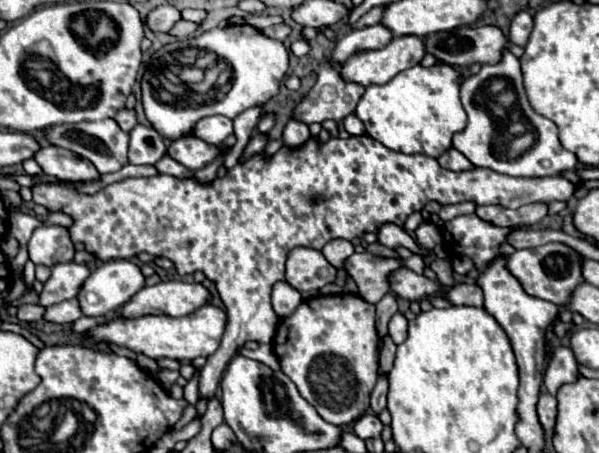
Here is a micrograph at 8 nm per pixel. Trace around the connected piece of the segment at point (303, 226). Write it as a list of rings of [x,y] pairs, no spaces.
[[[366,133],[350,135],[348,139],[332,137],[326,143],[320,143],[320,139],[312,135],[298,149],[282,147],[274,155],[260,151],[244,163],[228,169],[224,177],[216,177],[210,183],[200,183],[194,175],[178,179],[158,173],[154,177],[134,177],[110,183],[94,195],[80,193],[72,187],[72,181],[36,183],[30,189],[36,205],[42,205],[52,213],[66,213],[72,217],[72,225],[68,227],[70,239],[74,243],[82,243],[98,261],[130,259],[146,251],[154,257],[170,259],[180,275],[202,271],[210,281],[214,281],[228,311],[228,325],[218,351],[208,357],[206,365],[200,369],[200,397],[214,397],[218,381],[238,347],[246,341],[272,343],[278,329],[278,317],[272,309],[270,293],[274,283],[284,279],[284,261],[294,247],[302,245],[322,249],[328,241],[338,237],[352,241],[364,233],[378,233],[386,223],[404,227],[408,215],[420,211],[430,201],[438,201],[442,205],[472,201],[476,205],[502,205],[518,209],[534,201],[568,201],[574,195],[574,185],[564,177],[522,179],[480,167],[456,173],[440,167],[434,157],[394,153]]]

